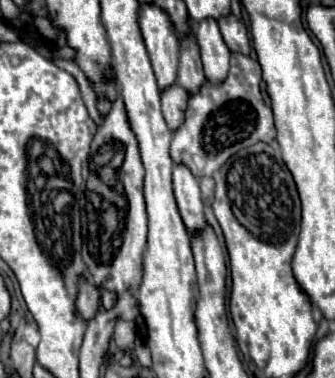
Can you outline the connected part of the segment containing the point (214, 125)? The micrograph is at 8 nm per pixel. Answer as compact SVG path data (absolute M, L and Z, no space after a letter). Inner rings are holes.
M231 53L231 69L221 83L205 81L201 89L189 95L185 119L173 131L171 157L173 161L185 161L195 177L213 175L225 165L225 161L257 141L271 143L275 139L273 111L261 95L261 65L243 53Z

